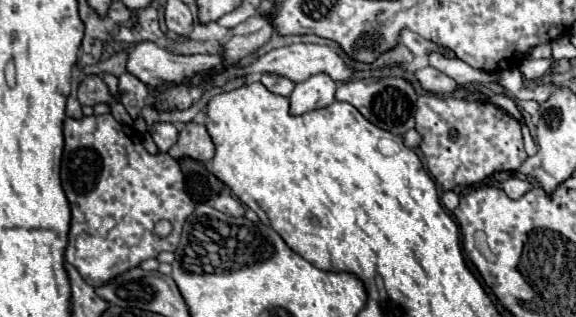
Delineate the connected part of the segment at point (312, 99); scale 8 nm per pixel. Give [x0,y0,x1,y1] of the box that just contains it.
[289,74,337,116]

